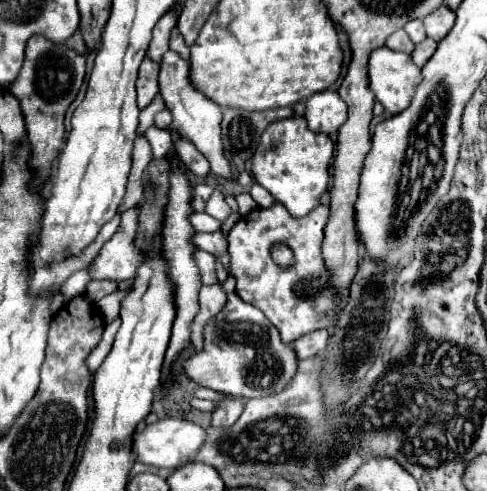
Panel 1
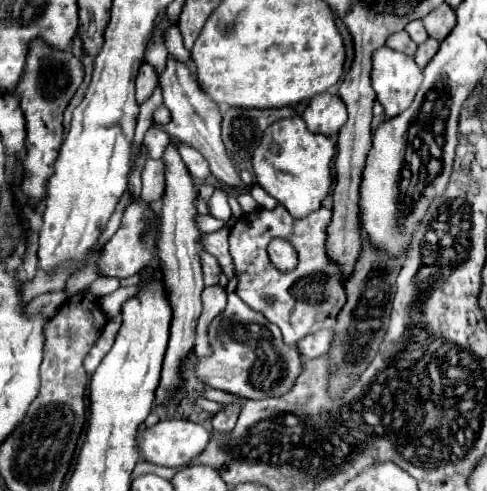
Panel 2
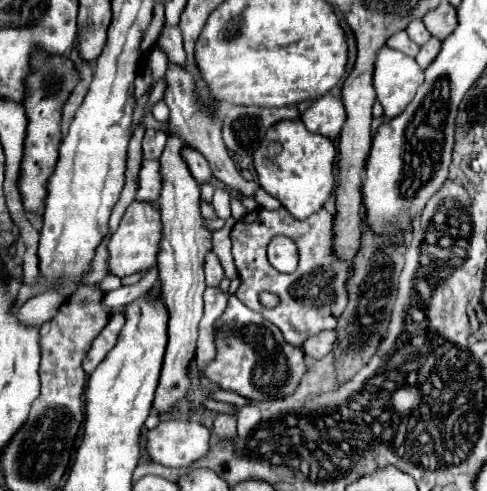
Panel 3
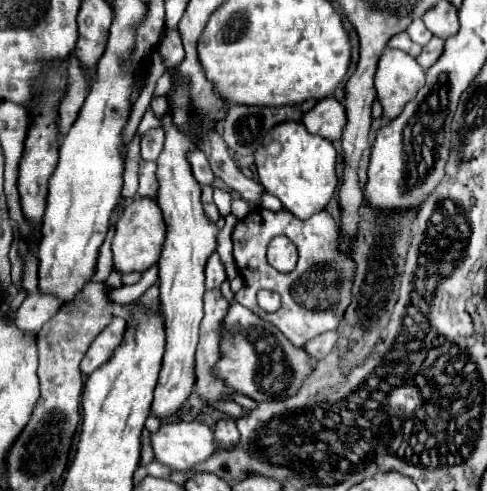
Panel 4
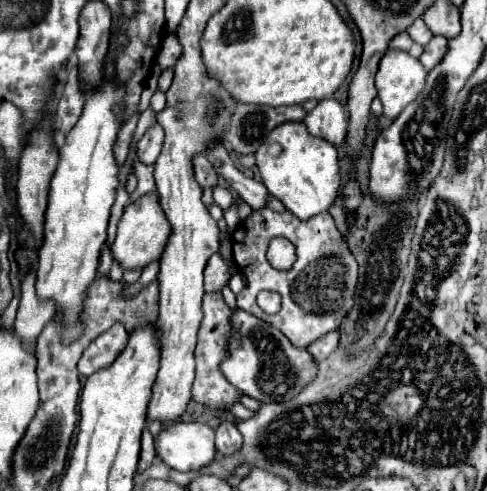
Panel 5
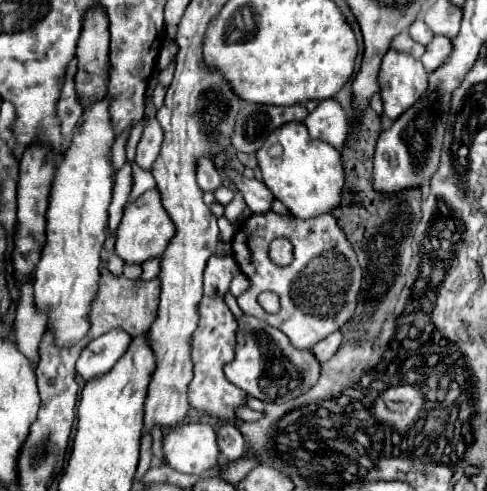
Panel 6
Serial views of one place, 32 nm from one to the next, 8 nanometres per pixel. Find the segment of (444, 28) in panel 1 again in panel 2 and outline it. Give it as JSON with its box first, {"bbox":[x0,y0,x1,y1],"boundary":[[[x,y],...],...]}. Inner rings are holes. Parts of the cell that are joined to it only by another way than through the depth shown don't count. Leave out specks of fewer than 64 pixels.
{"bbox":[422,4,456,42],"boundary":[[[442,4],[440,8],[432,10],[426,18],[422,18],[426,24],[426,32],[430,38],[436,38],[438,42],[444,40],[450,30],[456,26],[456,14],[452,8],[448,8],[448,4]]]}

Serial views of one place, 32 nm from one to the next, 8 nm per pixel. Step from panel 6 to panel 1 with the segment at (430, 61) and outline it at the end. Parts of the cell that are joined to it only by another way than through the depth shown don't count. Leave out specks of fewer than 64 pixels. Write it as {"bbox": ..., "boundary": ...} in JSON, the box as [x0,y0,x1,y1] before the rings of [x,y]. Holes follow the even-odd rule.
{"bbox":[410,38,436,68],"boundary":[[[426,38],[426,40],[422,40],[420,44],[416,44],[416,48],[412,50],[410,58],[412,58],[412,62],[414,62],[418,68],[422,68],[422,66],[430,60],[430,56],[434,54],[434,50],[436,50],[436,42],[434,42],[432,38]]]}

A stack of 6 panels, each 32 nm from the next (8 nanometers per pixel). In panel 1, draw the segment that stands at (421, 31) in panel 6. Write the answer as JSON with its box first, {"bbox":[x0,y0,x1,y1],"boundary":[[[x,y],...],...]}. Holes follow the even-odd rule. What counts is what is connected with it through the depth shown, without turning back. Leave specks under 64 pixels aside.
{"bbox":[404,20,426,44],"boundary":[[[412,20],[412,22],[408,22],[408,24],[404,26],[404,30],[406,30],[406,34],[410,36],[410,40],[412,40],[414,44],[418,44],[418,42],[422,42],[422,40],[426,38],[422,20]]]}

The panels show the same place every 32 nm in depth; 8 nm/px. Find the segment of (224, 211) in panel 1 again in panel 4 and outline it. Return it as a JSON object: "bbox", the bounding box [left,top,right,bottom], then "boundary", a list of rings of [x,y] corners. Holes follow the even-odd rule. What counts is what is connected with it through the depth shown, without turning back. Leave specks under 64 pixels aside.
{"bbox":[214,188,232,218],"boundary":[[[220,188],[214,190],[214,204],[216,204],[216,208],[218,208],[218,212],[220,212],[222,218],[228,216],[228,212],[230,212],[230,202],[232,202],[230,192],[220,190]]]}

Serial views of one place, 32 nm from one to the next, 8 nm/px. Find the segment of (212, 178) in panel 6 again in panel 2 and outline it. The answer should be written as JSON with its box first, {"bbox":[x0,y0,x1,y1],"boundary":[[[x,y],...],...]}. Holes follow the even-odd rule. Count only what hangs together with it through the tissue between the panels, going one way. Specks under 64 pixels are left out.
{"bbox":[178,142,210,180],"boundary":[[[180,142],[178,144],[178,154],[182,156],[186,168],[190,170],[192,176],[196,176],[198,180],[206,180],[210,176],[210,168],[208,168],[208,162],[204,160],[204,156],[200,152],[196,152],[190,144],[184,144]]]}

